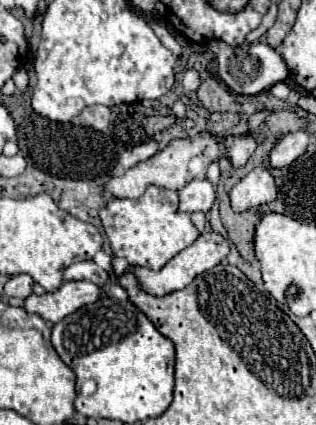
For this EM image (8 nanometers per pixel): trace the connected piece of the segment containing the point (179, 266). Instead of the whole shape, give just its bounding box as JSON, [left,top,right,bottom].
[125,232,229,296]

